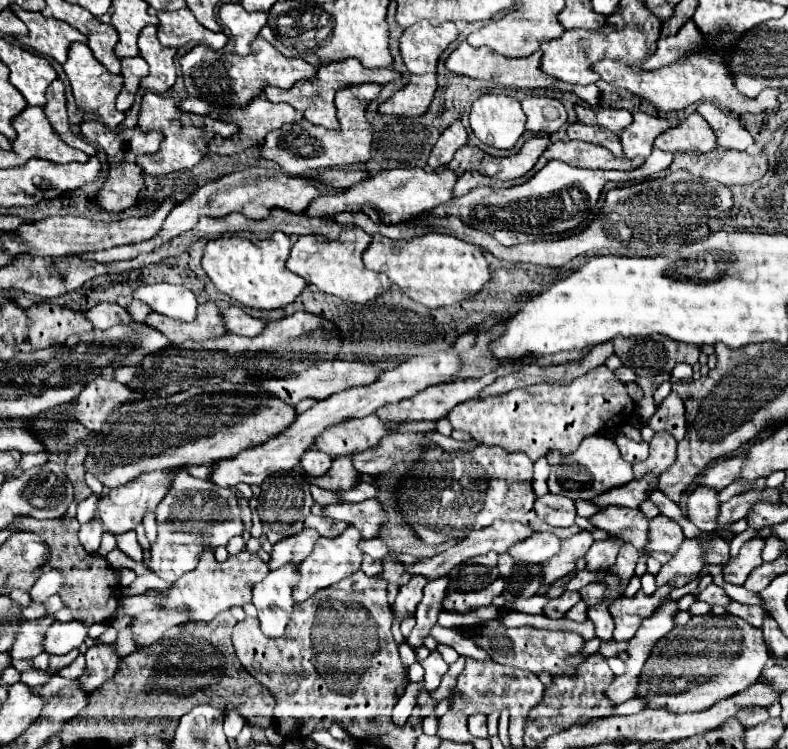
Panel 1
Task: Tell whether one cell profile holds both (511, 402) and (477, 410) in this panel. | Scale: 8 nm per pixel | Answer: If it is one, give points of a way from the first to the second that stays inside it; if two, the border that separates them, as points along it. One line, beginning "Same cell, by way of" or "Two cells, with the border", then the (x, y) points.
Same cell, by way of (494, 415)

